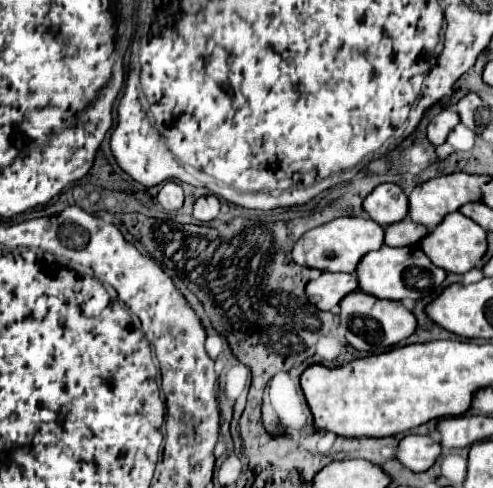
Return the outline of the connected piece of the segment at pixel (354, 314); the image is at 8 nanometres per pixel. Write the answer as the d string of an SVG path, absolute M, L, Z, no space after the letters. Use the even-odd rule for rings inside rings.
M356 290L348 298L342 298L340 314L338 314L338 332L346 338L350 346L362 352L384 352L404 338L408 338L416 330L416 318L410 310L406 310L400 302L396 300L384 300L370 296L362 290Z

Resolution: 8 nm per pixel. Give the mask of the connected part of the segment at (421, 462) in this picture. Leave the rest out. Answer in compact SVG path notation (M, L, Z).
M418 434L404 436L396 448L396 460L414 472L428 470L440 454L442 448L432 436L418 436Z

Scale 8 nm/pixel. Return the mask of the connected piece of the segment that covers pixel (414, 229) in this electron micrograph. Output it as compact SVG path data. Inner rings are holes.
M404 218L402 222L396 222L394 226L384 228L384 244L388 246L414 246L422 236L426 236L428 228L412 222L410 218Z

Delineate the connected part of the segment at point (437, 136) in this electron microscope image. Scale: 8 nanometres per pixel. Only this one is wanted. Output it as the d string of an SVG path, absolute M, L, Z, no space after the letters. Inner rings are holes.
M444 108L440 114L436 114L436 116L430 120L430 124L428 124L428 140L430 140L434 146L446 142L448 132L450 132L458 122L460 122L458 112Z

